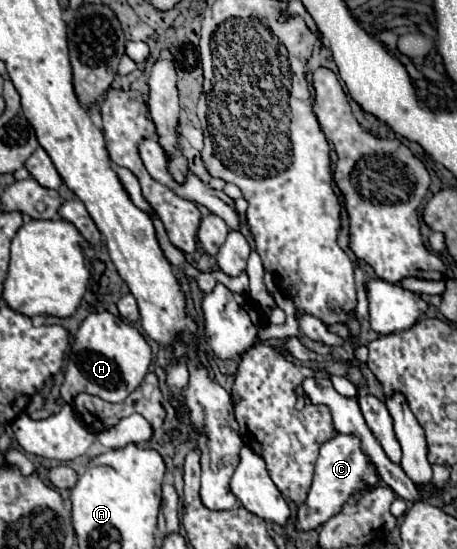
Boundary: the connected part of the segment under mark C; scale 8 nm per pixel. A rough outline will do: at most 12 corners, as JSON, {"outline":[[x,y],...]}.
{"outline":[[353,435],[321,445],[295,529],[313,531],[379,477]]}

